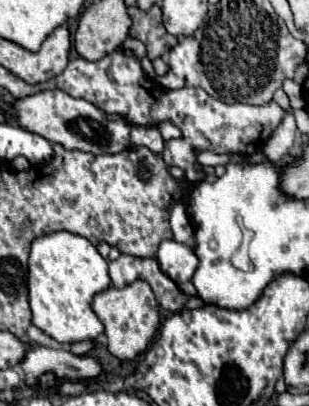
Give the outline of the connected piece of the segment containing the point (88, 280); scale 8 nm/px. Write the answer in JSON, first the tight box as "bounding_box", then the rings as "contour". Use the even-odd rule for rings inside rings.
{"bounding_box":[29,231,111,343],"contour":[[[57,231],[49,235],[41,235],[33,241],[31,253],[29,253],[29,305],[31,305],[31,323],[41,329],[45,335],[53,337],[59,343],[77,343],[77,341],[89,341],[95,339],[99,333],[103,333],[103,325],[99,317],[91,309],[93,295],[107,289],[111,285],[111,279],[107,275],[107,261],[99,255],[97,247],[91,245],[85,237],[73,235],[69,231]]]}

